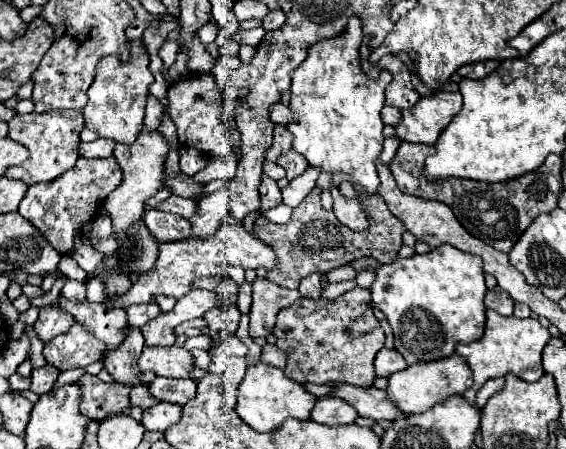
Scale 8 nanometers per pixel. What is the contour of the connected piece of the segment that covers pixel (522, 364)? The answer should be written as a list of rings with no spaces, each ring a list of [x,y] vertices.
[[[494,310],[486,312],[486,332],[480,340],[470,342],[470,344],[458,344],[456,352],[468,362],[468,366],[474,372],[474,386],[464,392],[468,403],[476,405],[476,390],[490,378],[498,378],[504,376],[508,372],[516,374],[518,378],[526,380],[526,382],[536,382],[540,378],[536,378],[536,372],[540,372],[540,376],[544,374],[542,370],[542,350],[550,340],[550,332],[546,326],[542,326],[538,320],[534,318],[516,318],[516,316],[500,316]]]

